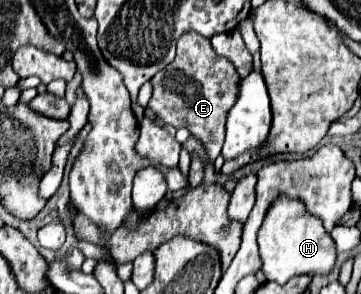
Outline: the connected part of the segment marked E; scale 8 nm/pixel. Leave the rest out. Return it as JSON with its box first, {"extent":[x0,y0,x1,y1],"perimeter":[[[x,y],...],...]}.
{"extent":[148,32,240,162],"perimeter":[[[186,32],[178,40],[176,58],[150,78],[152,98],[148,106],[164,124],[190,130],[190,134],[198,138],[206,148],[208,160],[214,162],[224,144],[226,114],[236,102],[238,80],[240,76],[234,70],[232,62],[218,56],[208,38],[200,36],[198,32]]]}

